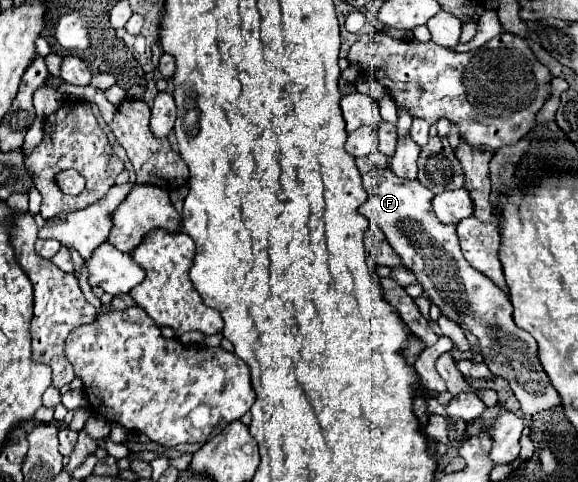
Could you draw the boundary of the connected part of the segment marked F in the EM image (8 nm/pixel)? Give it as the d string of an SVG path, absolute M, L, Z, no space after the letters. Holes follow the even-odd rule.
M388 167L372 169L364 175L364 185L368 199L360 207L360 213L384 231L388 243L402 257L404 267L416 273L424 293L442 309L442 315L460 323L462 329L468 329L478 337L484 363L494 375L504 377L510 383L522 411L526 415L534 415L560 405L560 397L538 361L534 337L514 323L508 295L462 257L456 227L440 223L432 211L430 201L434 195L418 181L396 177ZM494 357L496 363L492 363Z

